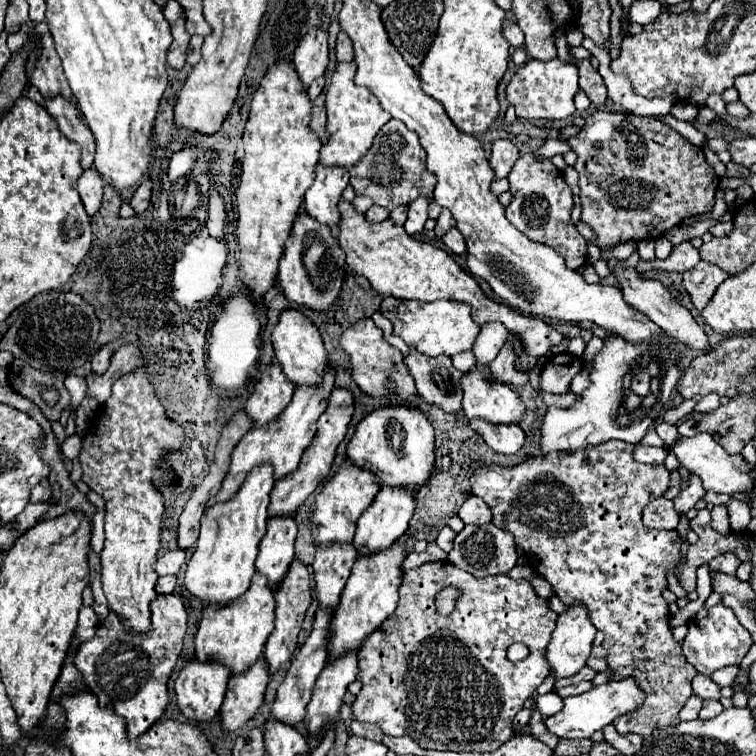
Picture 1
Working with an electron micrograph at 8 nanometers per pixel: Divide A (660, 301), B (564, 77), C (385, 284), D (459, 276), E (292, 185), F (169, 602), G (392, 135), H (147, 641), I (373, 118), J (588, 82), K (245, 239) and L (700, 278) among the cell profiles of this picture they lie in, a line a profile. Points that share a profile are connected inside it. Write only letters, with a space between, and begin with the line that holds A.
A
B
C D
E K
F H
G
I
J
L

